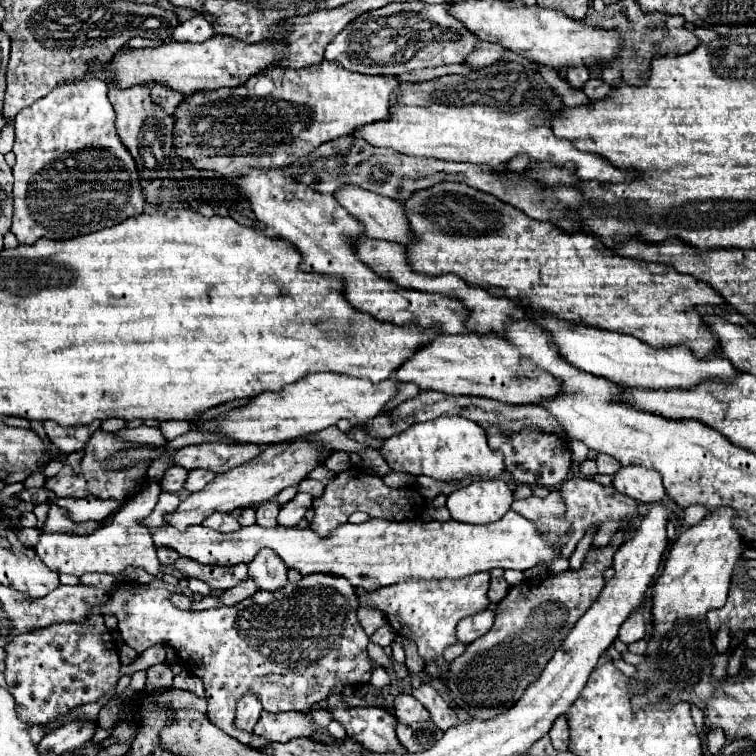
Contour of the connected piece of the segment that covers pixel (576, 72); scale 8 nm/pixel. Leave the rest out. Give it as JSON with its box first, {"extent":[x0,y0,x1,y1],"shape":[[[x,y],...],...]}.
{"extent":[566,65,590,89],"shape":[[[572,65],[572,67],[568,67],[566,77],[568,77],[570,87],[574,87],[574,89],[582,89],[582,85],[584,85],[584,83],[588,81],[588,77],[590,77],[590,69],[584,67],[584,65],[580,65],[580,67]]]}

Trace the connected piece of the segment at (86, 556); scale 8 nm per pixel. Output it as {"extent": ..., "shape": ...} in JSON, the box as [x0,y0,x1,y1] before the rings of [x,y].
{"extent":[34,481,160,575],"shape":[[[148,481],[144,489],[138,493],[138,497],[126,501],[126,505],[114,515],[112,523],[96,529],[88,537],[82,535],[66,535],[66,533],[42,533],[38,543],[34,545],[34,551],[42,559],[42,563],[56,571],[56,573],[68,573],[68,575],[84,575],[88,571],[100,571],[100,573],[110,573],[118,575],[126,565],[142,567],[150,575],[156,575],[160,569],[160,561],[156,557],[156,549],[150,541],[150,533],[140,521],[148,517],[158,501],[160,495],[160,485],[156,481]]]}

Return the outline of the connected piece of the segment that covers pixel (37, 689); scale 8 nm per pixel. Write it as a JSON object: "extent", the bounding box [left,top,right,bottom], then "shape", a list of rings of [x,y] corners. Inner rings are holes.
{"extent":[6,615,120,723],"shape":[[[90,615],[82,625],[50,625],[42,633],[22,633],[6,649],[6,685],[16,701],[16,713],[26,723],[48,723],[58,715],[98,701],[120,679],[120,659],[102,615]]]}

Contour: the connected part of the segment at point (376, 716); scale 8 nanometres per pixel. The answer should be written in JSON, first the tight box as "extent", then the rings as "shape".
{"extent":[330,707,408,753],"shape":[[[382,707],[330,709],[354,741],[372,753],[408,753],[396,737],[396,717]]]}

